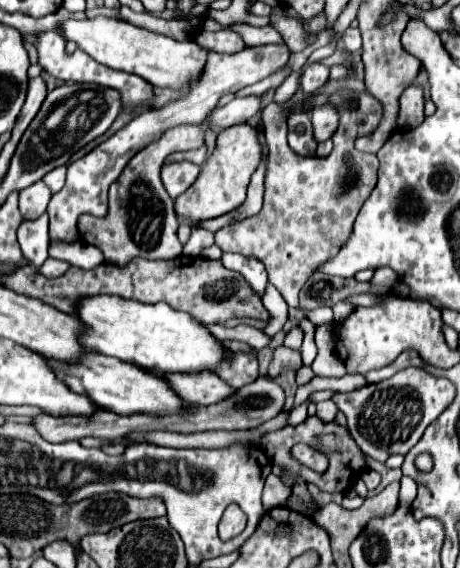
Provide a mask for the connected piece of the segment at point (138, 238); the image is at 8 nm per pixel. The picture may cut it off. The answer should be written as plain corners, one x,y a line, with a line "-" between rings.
178,125
168,129
158,141
144,147
136,157
130,159
122,175
110,187
110,209
104,219
92,217
84,223
78,221
80,239
88,245
98,247
104,259
124,267
134,257
142,259
176,259
182,255
182,243
176,237
178,217
174,213
174,201
160,183
160,167
164,159
174,151
198,149
204,145
204,133
200,125

